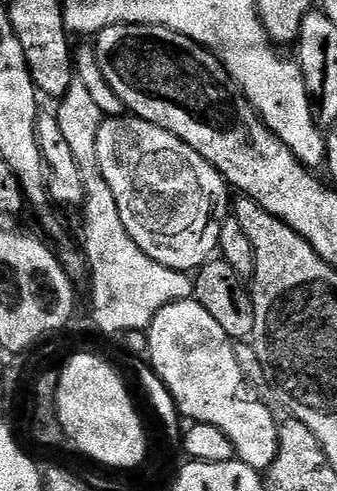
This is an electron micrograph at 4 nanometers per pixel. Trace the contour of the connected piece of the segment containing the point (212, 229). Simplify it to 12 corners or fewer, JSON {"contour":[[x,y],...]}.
{"contour":[[105,117],[98,165],[150,259],[217,253],[230,187],[190,144]]}

